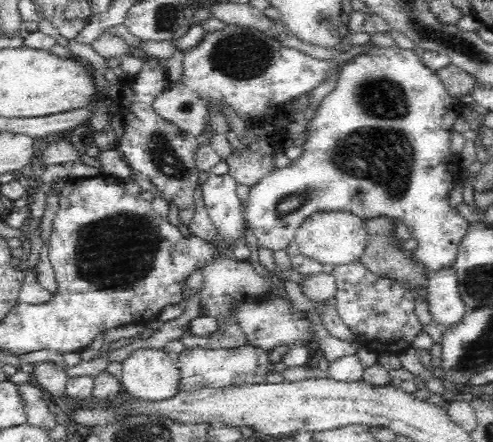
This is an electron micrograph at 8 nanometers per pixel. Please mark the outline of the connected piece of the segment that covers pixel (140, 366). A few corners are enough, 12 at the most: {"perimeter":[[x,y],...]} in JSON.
{"perimeter":[[140,348],[122,362],[123,396],[176,395],[174,354]]}

